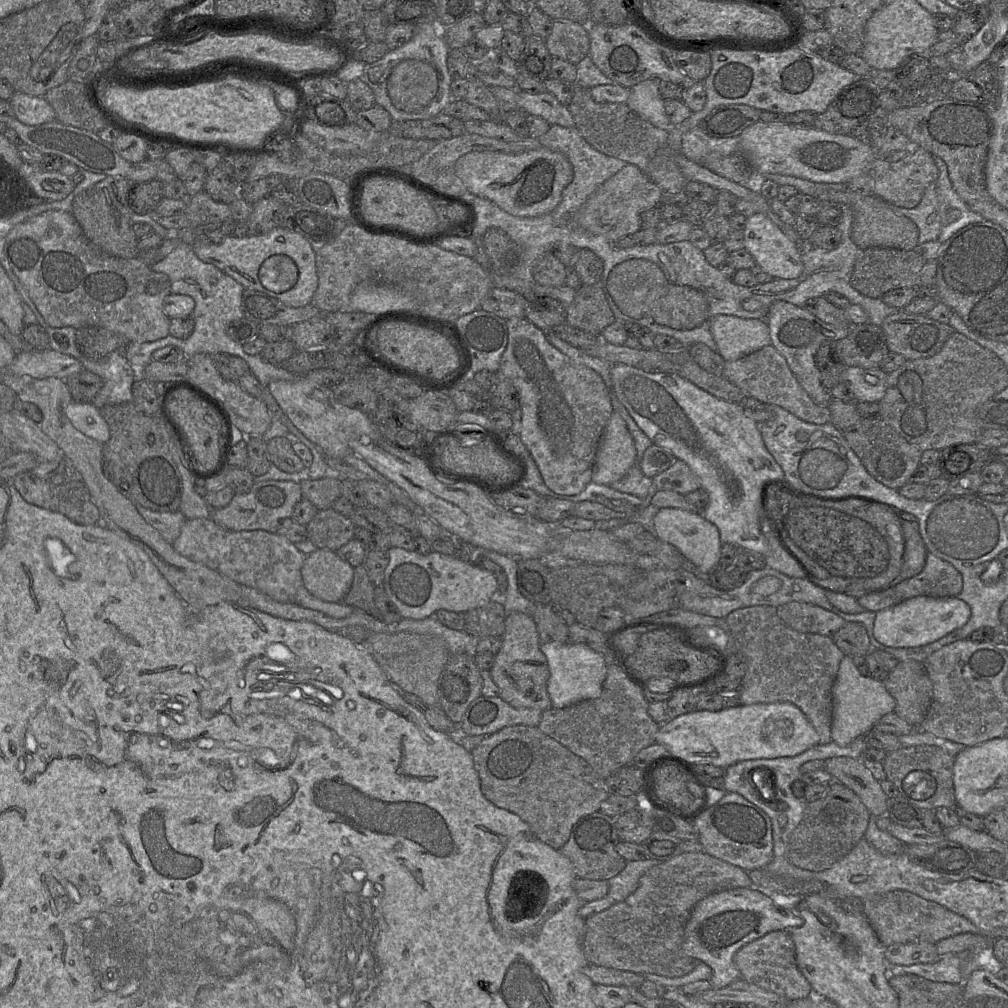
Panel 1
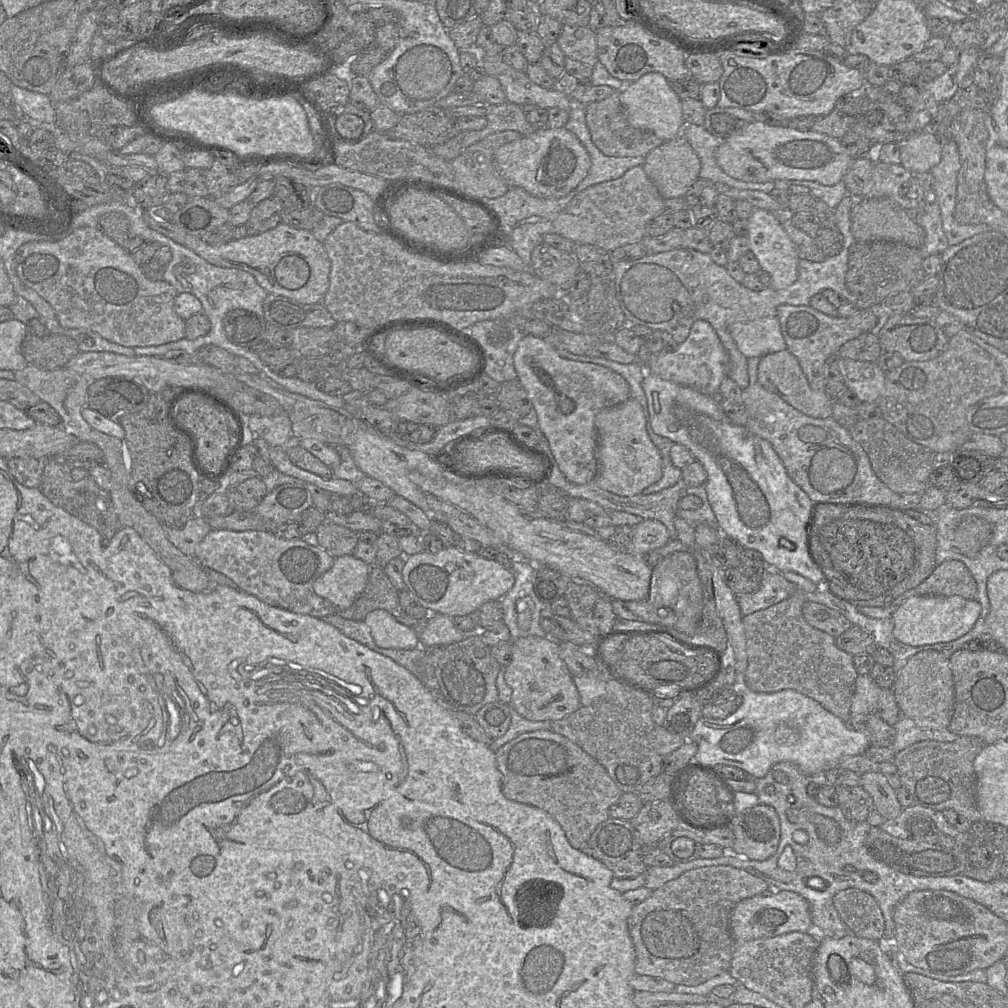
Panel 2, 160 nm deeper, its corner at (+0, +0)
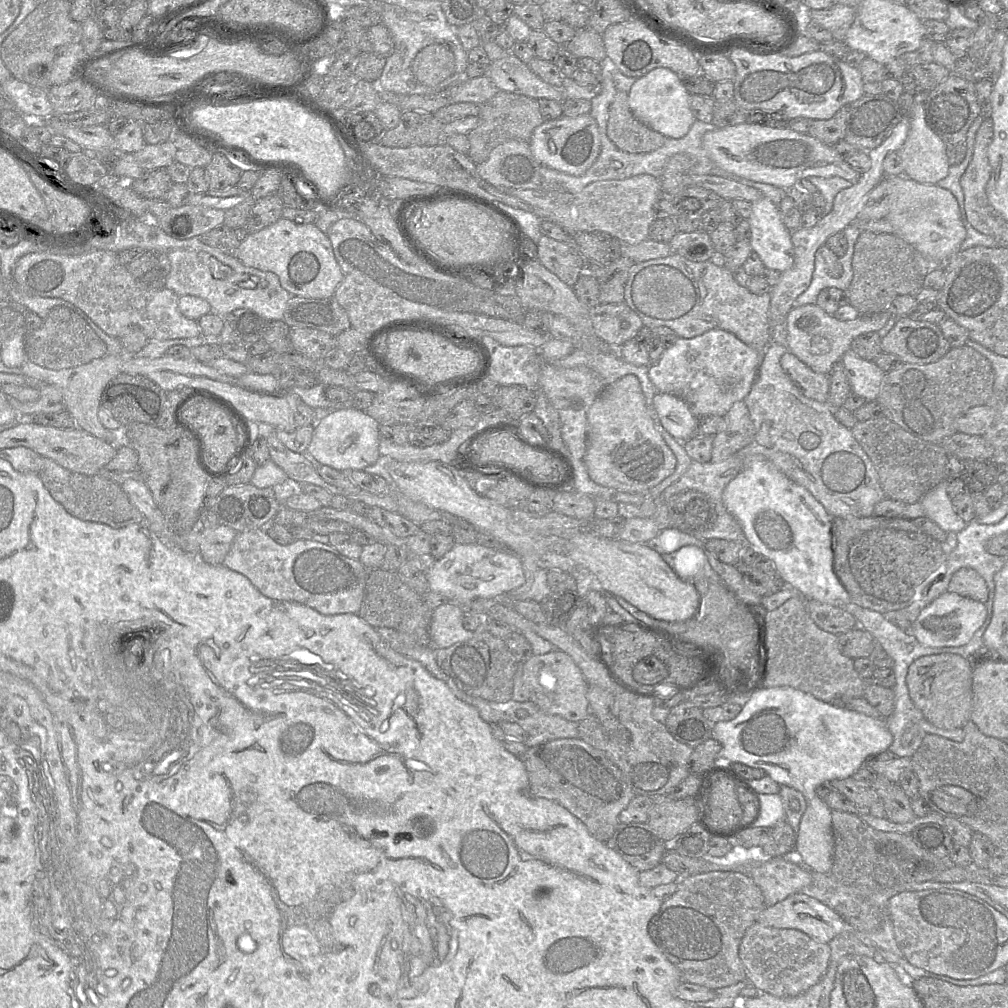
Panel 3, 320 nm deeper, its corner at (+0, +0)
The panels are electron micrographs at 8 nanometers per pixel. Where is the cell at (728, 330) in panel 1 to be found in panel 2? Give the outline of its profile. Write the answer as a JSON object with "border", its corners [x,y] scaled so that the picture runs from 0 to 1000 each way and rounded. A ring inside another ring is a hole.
{"border":[[[771,313],[730,319],[722,323],[722,329],[740,355],[757,354],[781,345]]]}

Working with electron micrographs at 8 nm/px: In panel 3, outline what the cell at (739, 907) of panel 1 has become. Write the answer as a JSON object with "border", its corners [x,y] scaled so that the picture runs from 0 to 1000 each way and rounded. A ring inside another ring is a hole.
{"border":[[[798,886],[786,887],[767,899],[759,900],[751,915],[771,922],[793,923],[813,936],[822,936],[828,929],[841,922],[841,916],[826,902]]]}

